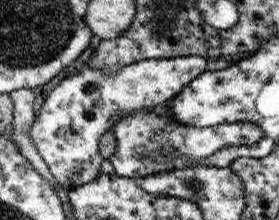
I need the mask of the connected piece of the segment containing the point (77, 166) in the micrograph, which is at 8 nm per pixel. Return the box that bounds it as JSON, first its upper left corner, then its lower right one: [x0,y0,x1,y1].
[29,56,208,188]

